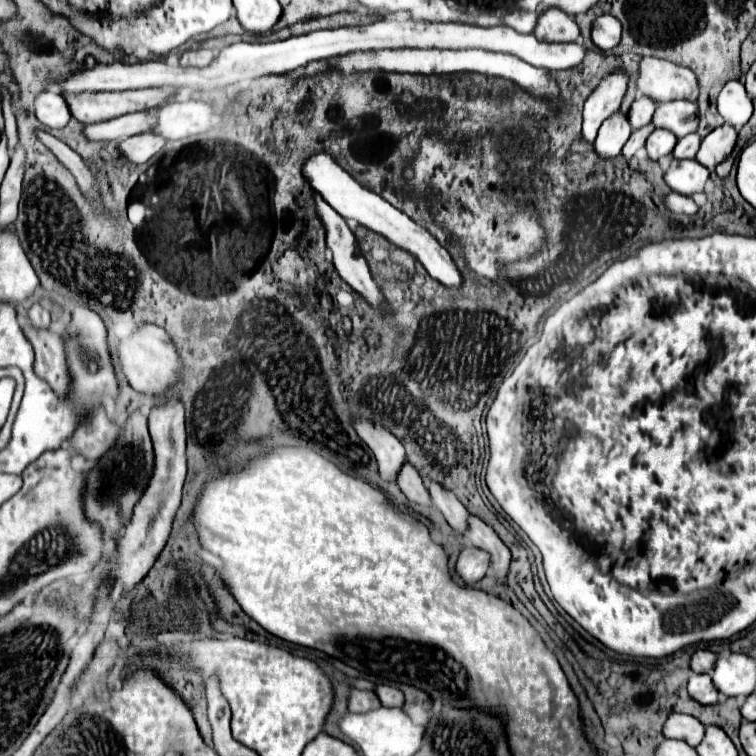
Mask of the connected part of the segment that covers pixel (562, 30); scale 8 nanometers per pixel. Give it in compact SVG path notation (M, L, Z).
M550 8L538 18L534 36L540 42L550 42L550 44L572 42L572 38L580 38L580 28L576 20L566 12L560 12L558 8Z

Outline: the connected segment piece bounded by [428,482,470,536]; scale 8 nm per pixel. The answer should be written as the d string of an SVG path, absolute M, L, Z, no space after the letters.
M432 484L428 486L430 490L430 496L432 496L432 504L444 514L446 522L458 532L458 534L466 534L468 530L468 518L470 518L470 512L462 506L462 502L448 490L440 488L440 484Z

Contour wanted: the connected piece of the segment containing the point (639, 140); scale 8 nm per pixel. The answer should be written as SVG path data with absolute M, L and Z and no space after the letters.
M648 124L648 126L644 126L644 128L640 128L640 130L636 130L636 132L632 132L632 136L630 136L630 140L628 140L628 144L624 146L624 150L622 150L622 154L624 154L624 158L632 158L644 144L646 144L646 138L652 134L652 130L654 130L654 126L652 124Z

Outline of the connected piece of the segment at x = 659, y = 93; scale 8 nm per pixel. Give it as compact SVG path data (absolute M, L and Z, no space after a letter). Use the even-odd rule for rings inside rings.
M650 56L640 60L636 90L656 102L668 102L676 98L694 102L698 98L698 82L690 68Z

